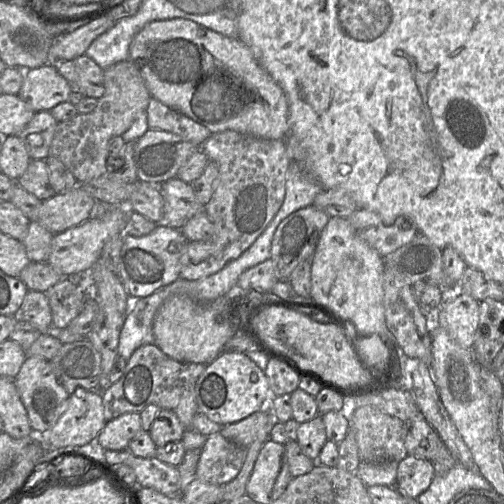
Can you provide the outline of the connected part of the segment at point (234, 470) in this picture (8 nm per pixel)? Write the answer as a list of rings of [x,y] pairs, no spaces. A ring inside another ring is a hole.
[[[221,432],[214,433],[201,449],[196,478],[225,486],[238,476],[245,456],[246,448],[226,439]]]

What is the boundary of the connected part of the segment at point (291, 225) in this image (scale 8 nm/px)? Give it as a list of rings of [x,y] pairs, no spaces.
[[[309,205],[283,219],[278,225],[271,242],[270,259],[279,281],[287,281],[292,271],[308,257],[313,258],[314,251],[322,230],[329,221],[324,211]]]

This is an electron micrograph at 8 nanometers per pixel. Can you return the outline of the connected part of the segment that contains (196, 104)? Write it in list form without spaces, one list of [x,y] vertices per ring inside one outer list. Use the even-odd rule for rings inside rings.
[[[185,18],[153,21],[135,35],[129,61],[139,68],[152,97],[205,126],[211,134],[233,130],[279,140],[290,133],[284,91],[238,38],[223,36]]]

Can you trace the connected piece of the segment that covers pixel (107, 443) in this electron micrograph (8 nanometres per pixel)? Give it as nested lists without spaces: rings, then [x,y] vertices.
[[[140,413],[122,414],[107,421],[105,427],[97,436],[98,445],[106,450],[126,450],[131,440],[141,429]]]

